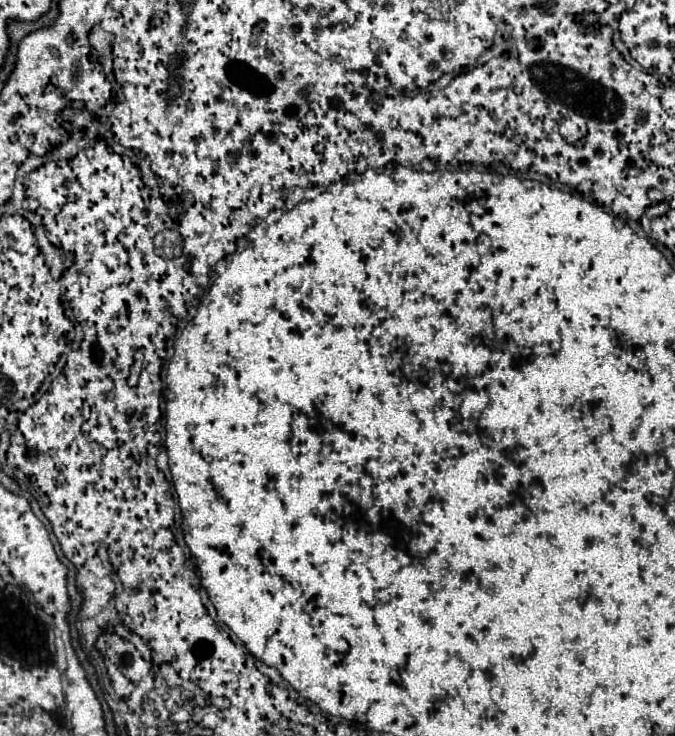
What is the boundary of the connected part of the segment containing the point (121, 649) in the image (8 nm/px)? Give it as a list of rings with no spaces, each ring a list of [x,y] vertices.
[[[107,631],[97,641],[99,653],[104,659],[107,673],[119,697],[131,695],[131,687],[139,683],[151,668],[151,663],[144,660],[141,651],[119,635]]]

